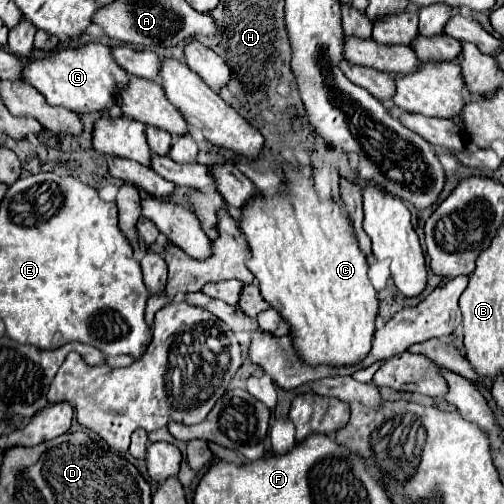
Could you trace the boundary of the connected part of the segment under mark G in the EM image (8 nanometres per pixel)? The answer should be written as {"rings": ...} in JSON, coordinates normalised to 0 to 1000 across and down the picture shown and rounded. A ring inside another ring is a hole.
{"rings":[[[173,85],[149,97],[105,101],[85,117],[58,117],[46,129],[42,153],[77,185],[85,185],[93,204],[125,208],[157,228],[181,220],[216,220],[228,204],[228,181],[236,181],[252,165],[252,141],[244,141],[220,117],[216,93],[200,85]]]}

